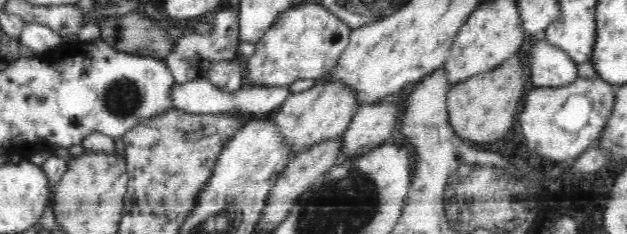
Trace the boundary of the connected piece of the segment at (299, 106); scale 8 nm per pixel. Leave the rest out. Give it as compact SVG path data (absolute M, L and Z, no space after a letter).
M328 75L321 80L311 82L316 87L300 93L291 93L286 103L272 117L275 129L281 137L281 143L289 149L290 159L298 157L316 143L340 139L358 111L356 98L351 89L345 89L336 82L328 82Z

